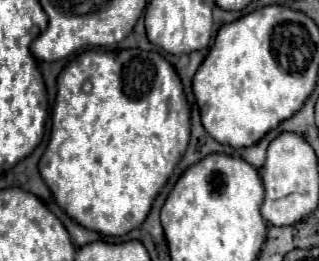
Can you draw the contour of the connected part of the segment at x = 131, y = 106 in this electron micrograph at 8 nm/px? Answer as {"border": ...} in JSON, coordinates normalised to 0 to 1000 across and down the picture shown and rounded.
{"border":[[[266,192],[235,230],[216,238],[216,253],[185,284],[179,299],[179,383],[166,414],[166,490],[160,490],[160,536],[147,575],[135,582],[122,613],[122,659],[154,728],[172,751],[172,774],[254,866],[317,889],[329,904],[386,904],[404,881],[448,858],[448,843],[467,820],[467,797],[498,743],[498,728],[530,690],[542,644],[567,613],[580,567],[592,552],[592,406],[574,360],[574,322],[549,276],[549,261],[492,199],[455,199],[455,192],[348,192],[348,199],[304,199],[304,192]]]}

